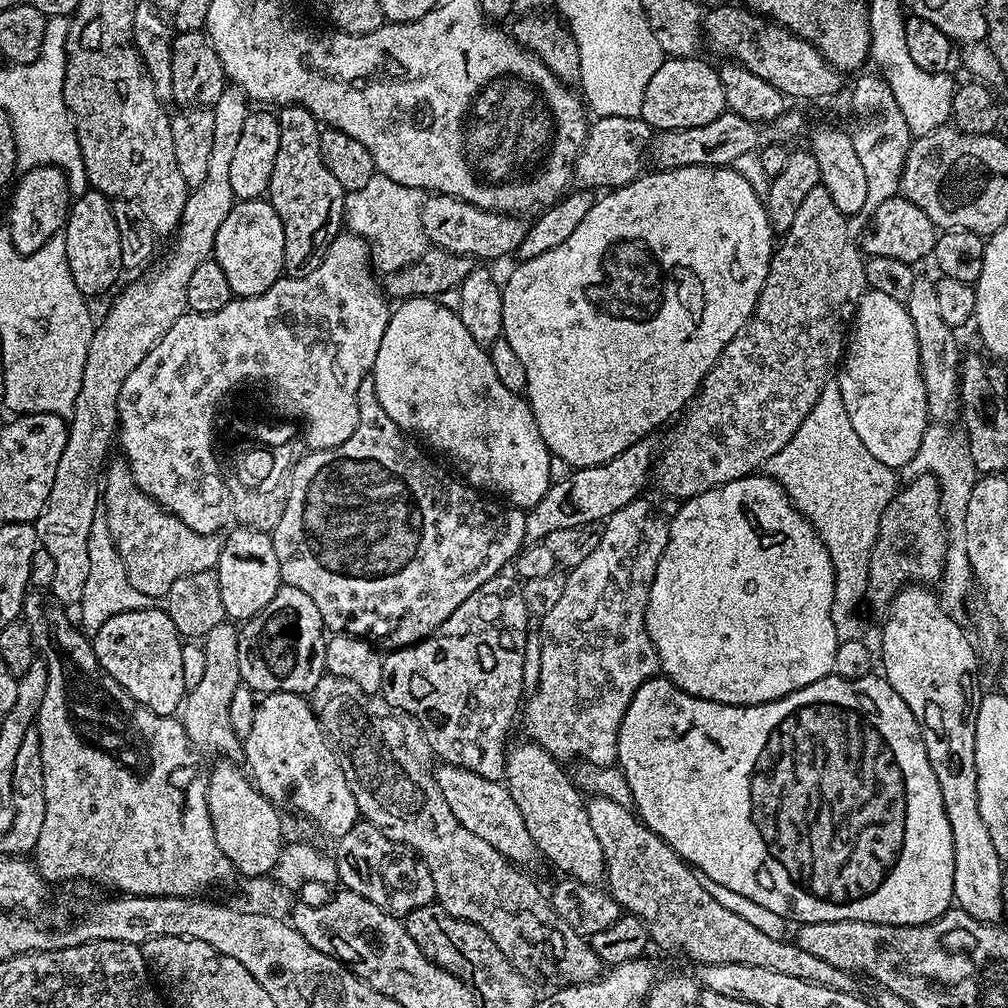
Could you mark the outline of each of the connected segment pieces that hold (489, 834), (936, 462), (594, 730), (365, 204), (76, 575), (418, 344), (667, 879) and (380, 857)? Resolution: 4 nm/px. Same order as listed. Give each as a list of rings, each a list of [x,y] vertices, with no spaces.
[[[441,763],[435,769],[436,785],[446,798],[446,806],[450,806],[454,818],[462,822],[470,834],[478,834],[482,842],[490,842],[498,854],[502,854],[517,866],[528,866],[538,853],[534,838],[530,838],[530,830],[526,830],[526,822],[522,822],[522,813],[514,806],[514,798],[507,787],[499,780],[487,780],[465,768],[453,764]]]
[[[939,422],[929,423],[925,430],[918,452],[910,463],[913,477],[925,474],[936,477],[940,484],[940,503],[944,509],[946,535],[950,541],[944,559],[944,575],[938,582],[938,599],[942,610],[950,614],[957,622],[963,621],[964,603],[968,600],[972,588],[974,592],[974,577],[970,566],[970,554],[966,554],[964,541],[964,523],[966,522],[966,502],[970,498],[970,490],[975,486],[978,473],[970,458],[968,435],[963,430],[953,429]]]
[[[641,498],[622,506],[613,516],[609,516],[603,521],[604,533],[602,542],[591,552],[577,568],[571,569],[566,575],[566,590],[562,590],[562,598],[558,598],[558,603],[551,608],[550,614],[539,617],[538,625],[540,628],[542,654],[541,669],[538,673],[536,688],[531,689],[526,703],[522,708],[522,720],[524,716],[524,728],[528,731],[527,739],[531,743],[545,748],[554,759],[567,762],[588,761],[594,766],[611,768],[617,763],[620,751],[620,727],[622,718],[634,698],[638,689],[642,688],[646,681],[653,679],[661,671],[660,659],[656,653],[654,642],[646,630],[646,610],[648,609],[648,599],[650,598],[650,586],[654,582],[654,574],[658,570],[658,562],[666,550],[668,541],[669,521],[664,520],[664,516],[652,504],[647,504],[647,499]]]
[[[380,173],[371,176],[362,189],[345,195],[345,223],[353,235],[368,241],[373,265],[384,274],[397,272],[412,265],[429,248],[428,239],[421,229],[421,189],[402,186]]]
[[[229,86],[225,88],[222,98],[211,107],[214,114],[214,143],[210,149],[210,163],[206,170],[206,179],[202,186],[191,189],[188,201],[182,210],[180,226],[174,233],[176,241],[172,249],[164,256],[157,272],[149,274],[145,280],[140,280],[132,288],[132,293],[124,292],[112,304],[112,309],[104,316],[104,321],[95,325],[90,338],[90,350],[86,354],[86,366],[82,370],[82,386],[78,390],[78,398],[72,407],[72,415],[68,424],[66,450],[62,450],[62,458],[58,462],[58,470],[54,473],[54,486],[50,486],[50,498],[42,510],[42,514],[34,522],[36,539],[39,547],[45,548],[54,558],[54,582],[50,595],[61,606],[79,605],[82,590],[86,590],[86,578],[90,574],[90,526],[98,514],[102,504],[102,473],[109,459],[108,451],[114,448],[118,436],[120,415],[118,414],[118,398],[122,394],[122,382],[130,378],[134,366],[150,354],[150,350],[182,318],[188,311],[186,302],[186,286],[194,270],[202,266],[202,262],[213,259],[218,238],[218,226],[226,222],[226,214],[230,214],[233,204],[237,203],[234,190],[230,190],[230,165],[234,158],[238,141],[246,127],[246,118],[250,111],[250,101],[241,88]]]
[[[415,296],[409,300],[401,300],[395,305],[394,311],[388,318],[386,334],[382,334],[382,346],[378,346],[378,358],[374,362],[370,374],[374,378],[378,402],[382,402],[382,410],[386,410],[386,414],[390,419],[399,428],[405,430],[411,429],[410,427],[417,428],[438,451],[445,452],[454,463],[460,464],[461,473],[459,472],[459,475],[473,488],[477,490],[493,488],[494,491],[501,492],[501,494],[496,494],[503,497],[511,507],[521,510],[533,508],[535,504],[542,502],[542,494],[546,494],[546,490],[554,482],[554,475],[552,476],[554,457],[542,438],[540,426],[537,424],[531,408],[528,407],[527,399],[523,395],[506,390],[506,386],[502,386],[502,382],[498,382],[498,374],[494,374],[494,366],[487,351],[481,344],[474,342],[474,338],[470,338],[470,330],[466,330],[466,326],[462,326],[459,315],[451,312],[446,306],[442,306],[439,299],[431,296]]]
[[[595,795],[587,801],[587,806],[590,826],[594,829],[598,842],[602,842],[606,887],[619,902],[621,909],[642,918],[655,947],[657,944],[664,952],[681,952],[682,955],[696,960],[697,965],[742,962],[746,966],[766,966],[766,970],[778,970],[778,974],[790,974],[790,978],[802,978],[806,982],[821,984],[839,992],[857,991],[857,977],[853,973],[838,970],[838,966],[830,966],[830,962],[818,958],[815,954],[806,954],[806,950],[802,950],[794,942],[773,939],[762,934],[745,918],[722,906],[703,886],[702,879],[694,871],[693,865],[687,864],[665,840],[651,832],[631,807]]]
[[[357,822],[335,844],[334,859],[339,883],[347,891],[374,902],[374,906],[378,906],[383,912],[403,918],[435,901],[434,878],[430,878],[430,870],[423,860],[405,844],[386,838],[386,834],[382,834],[382,830],[374,825]]]

